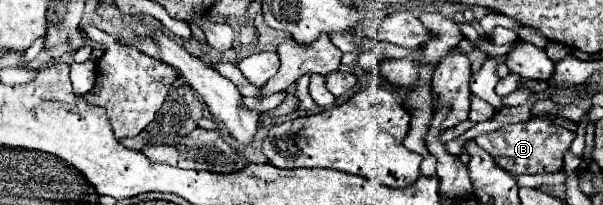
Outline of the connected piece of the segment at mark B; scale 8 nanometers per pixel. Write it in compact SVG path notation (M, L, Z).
M531 118L521 124L507 124L495 132L481 134L475 138L477 146L481 146L495 164L513 176L519 174L543 174L543 172L561 172L563 170L563 152L571 146L575 134L559 128L543 118Z

